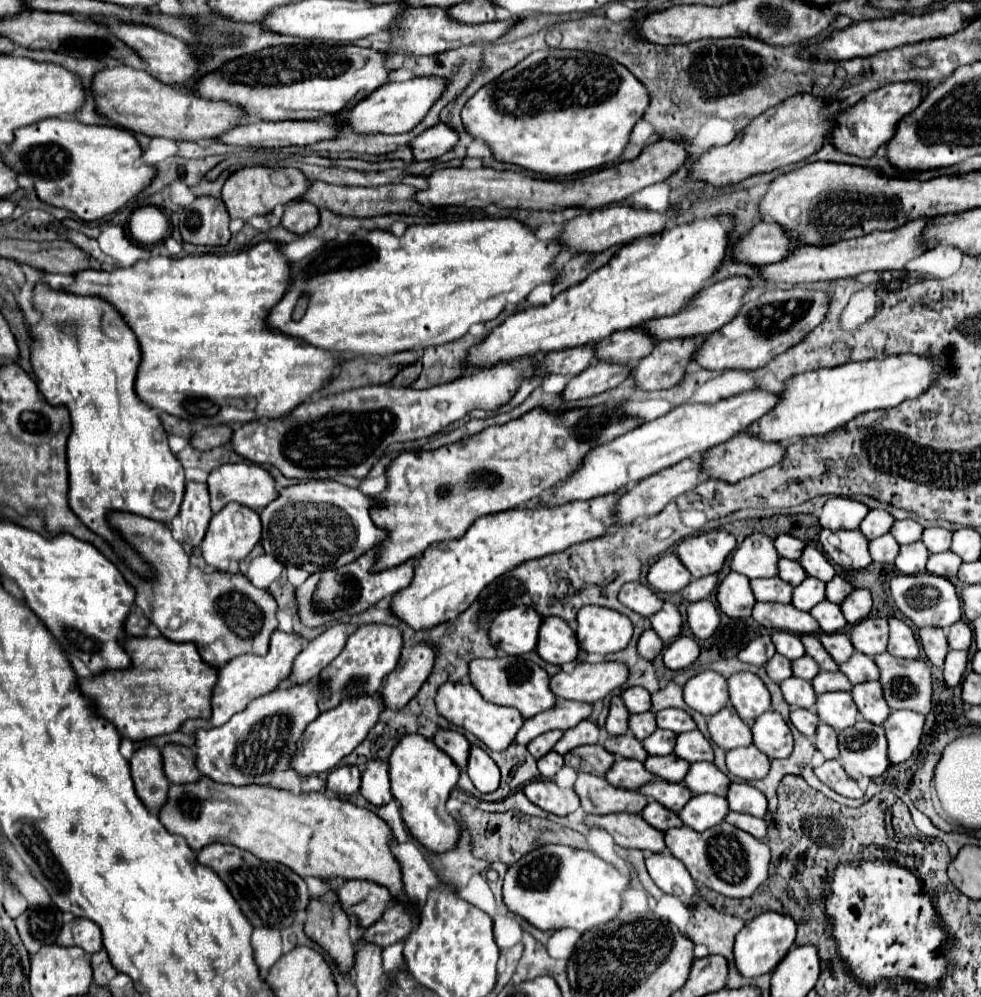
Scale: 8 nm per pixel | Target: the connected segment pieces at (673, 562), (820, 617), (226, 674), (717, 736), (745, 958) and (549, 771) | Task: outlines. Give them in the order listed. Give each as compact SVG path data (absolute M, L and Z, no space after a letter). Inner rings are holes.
M668 553L650 565L646 579L654 591L678 593L690 583L690 573L686 573L686 567L674 553Z
M822 601L816 607L812 607L810 615L818 621L820 631L824 631L824 633L836 633L846 625L846 621L842 619L840 605L830 603L830 601Z
M274 631L272 639L270 639L270 651L268 651L266 657L260 657L260 655L240 655L238 659L232 659L222 669L218 669L218 681L216 681L216 685L212 689L212 717L210 719L190 719L190 721L184 721L180 731L188 733L188 735L196 735L200 729L212 729L212 727L224 725L234 713L246 709L246 705L252 699L262 697L262 695L274 691L278 687L278 683L284 681L290 675L290 667L294 663L294 657L300 651L302 651L300 637L296 633Z
M726 705L722 711L708 719L708 733L710 739L724 751L752 745L750 727L738 717L732 705Z
M768 911L768 913L754 917L736 935L734 965L736 965L738 973L748 979L770 973L782 961L782 957L788 953L788 949L794 945L794 937L796 937L796 923L788 915Z
M550 751L550 755L544 755L542 759L538 759L538 771L544 779L554 779L554 775L560 771L562 765L564 765L564 759L556 751Z

